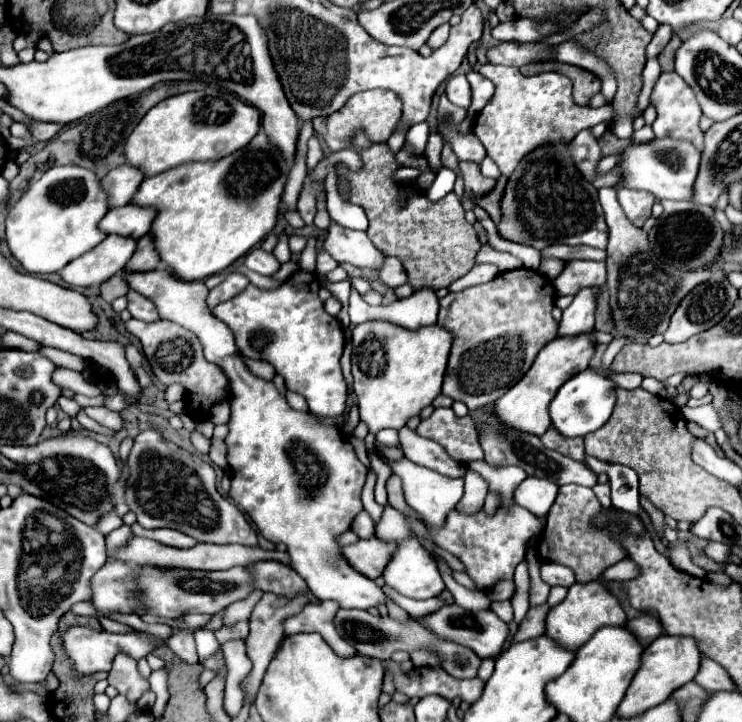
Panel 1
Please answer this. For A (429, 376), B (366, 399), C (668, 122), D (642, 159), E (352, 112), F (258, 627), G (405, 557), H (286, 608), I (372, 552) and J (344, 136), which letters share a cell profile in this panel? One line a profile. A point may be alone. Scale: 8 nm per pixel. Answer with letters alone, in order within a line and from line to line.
A B
C
D
E J
F H
G
I

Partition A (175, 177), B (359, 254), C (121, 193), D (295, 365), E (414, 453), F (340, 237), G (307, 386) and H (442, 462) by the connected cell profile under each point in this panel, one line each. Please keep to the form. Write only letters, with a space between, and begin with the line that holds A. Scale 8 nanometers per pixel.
A
B F
C
D G
E H

